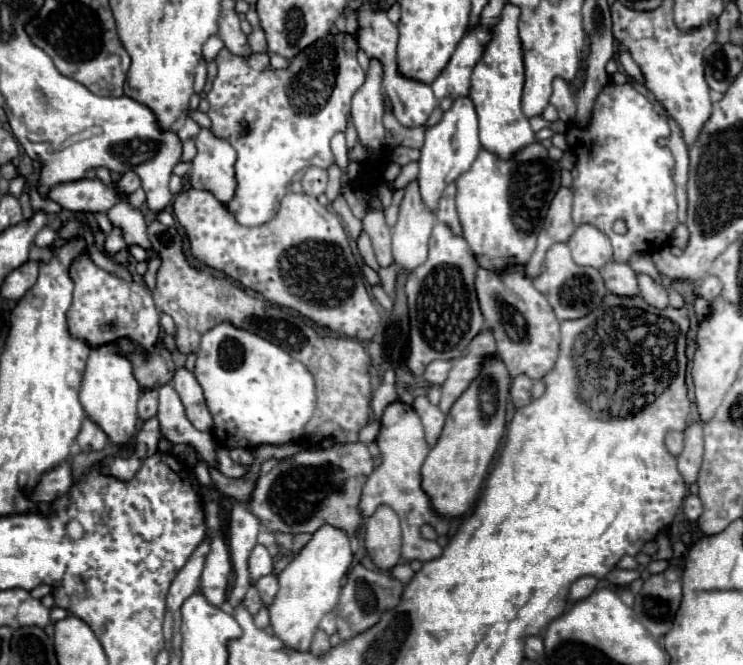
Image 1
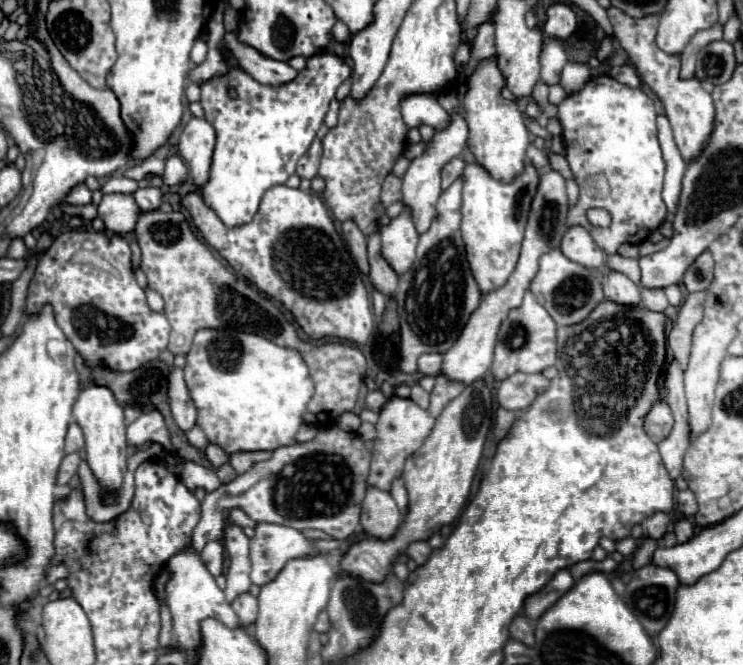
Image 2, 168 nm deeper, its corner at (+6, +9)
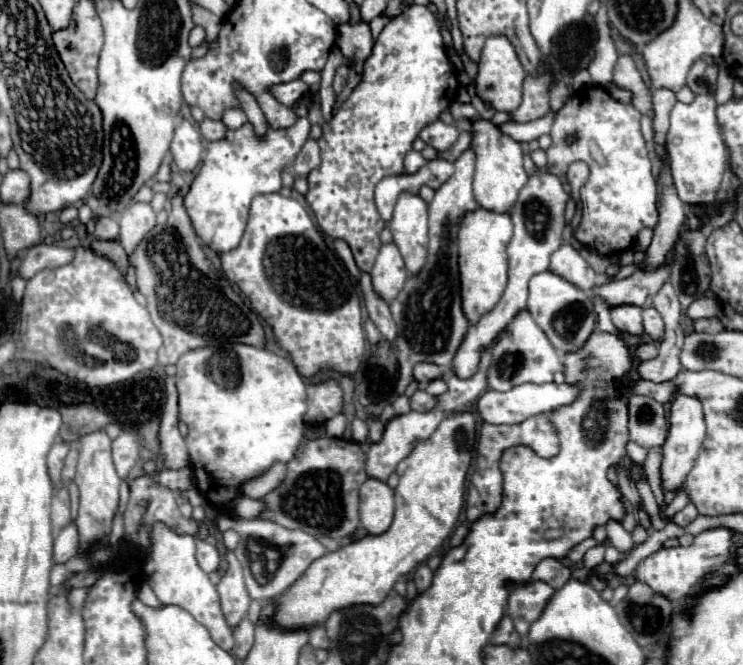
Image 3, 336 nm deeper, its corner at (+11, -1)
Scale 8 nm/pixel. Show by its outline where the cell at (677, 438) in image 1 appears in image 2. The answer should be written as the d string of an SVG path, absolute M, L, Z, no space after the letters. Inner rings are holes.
M665 402L655 404L649 410L649 416L645 416L645 432L655 444L659 444L661 440L665 440L665 436L669 436L671 428L673 428L673 416L669 406Z

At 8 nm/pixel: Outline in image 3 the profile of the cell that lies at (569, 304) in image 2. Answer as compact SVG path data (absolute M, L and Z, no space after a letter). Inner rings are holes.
M552 272L536 274L528 284L528 312L560 352L578 352L596 328L596 312L588 292L572 286Z

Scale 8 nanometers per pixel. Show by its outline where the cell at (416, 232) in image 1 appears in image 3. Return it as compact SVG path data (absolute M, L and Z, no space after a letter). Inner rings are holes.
M384 244L380 248L380 254L374 262L370 278L372 278L374 292L388 304L402 290L402 286L408 278L408 272L406 272L404 260L394 244Z

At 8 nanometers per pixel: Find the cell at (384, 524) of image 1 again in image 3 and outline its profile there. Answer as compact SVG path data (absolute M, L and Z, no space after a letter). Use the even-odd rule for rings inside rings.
M368 478L360 488L360 524L368 534L382 534L394 518L394 490L378 480Z

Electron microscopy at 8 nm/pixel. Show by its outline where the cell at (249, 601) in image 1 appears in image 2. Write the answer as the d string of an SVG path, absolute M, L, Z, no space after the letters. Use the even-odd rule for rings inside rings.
M245 592L245 594L237 596L237 598L231 602L231 606L233 606L235 614L239 616L239 624L249 626L249 624L255 622L255 618L257 618L257 598L255 598L253 594Z

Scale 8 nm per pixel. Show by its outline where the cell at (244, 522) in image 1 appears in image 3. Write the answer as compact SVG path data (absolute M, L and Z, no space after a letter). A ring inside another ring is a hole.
M228 552L226 560L228 560L228 570L222 576L222 580L218 582L218 594L220 594L222 612L224 612L224 618L226 618L228 626L236 628L248 612L250 596L246 592L240 562L234 556L234 552Z

